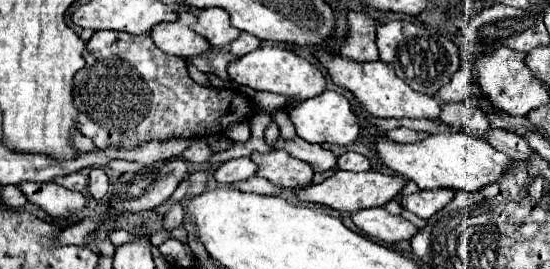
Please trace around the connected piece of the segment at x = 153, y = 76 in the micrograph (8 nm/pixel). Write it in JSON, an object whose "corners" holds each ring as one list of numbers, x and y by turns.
{"corners":[[97,31,85,45,85,67,75,75,73,95,79,109,77,129,93,139,99,149,125,147,133,149,145,141,165,141,169,137,207,137,225,133,235,121,247,121,251,117,251,99,235,89,203,87,189,77,183,57,167,55,157,49,149,35,129,35,125,31]]}

